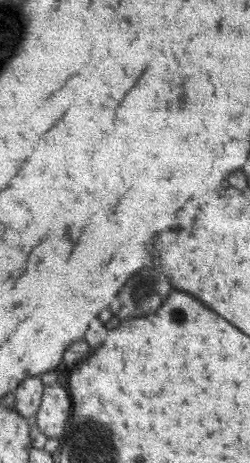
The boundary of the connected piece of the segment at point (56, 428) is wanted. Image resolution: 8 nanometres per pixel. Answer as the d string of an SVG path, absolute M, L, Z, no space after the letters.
M46 385L41 396L36 423L47 438L62 439L72 412L72 400L62 386Z

